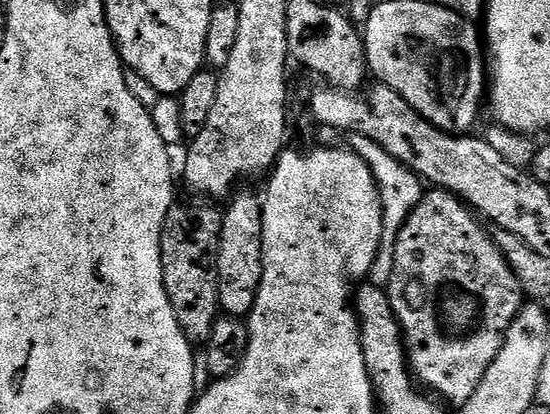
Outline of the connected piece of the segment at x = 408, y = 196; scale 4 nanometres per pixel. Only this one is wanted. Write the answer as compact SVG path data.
M360 133L350 134L349 147L371 168L373 179L379 188L379 198L383 204L383 244L379 246L379 254L375 260L375 266L371 268L369 274L370 280L374 284L383 287L387 280L391 278L393 271L393 251L395 250L395 240L401 231L401 227L409 219L409 215L417 207L417 203L423 198L425 192L424 182L420 177L402 165L389 151L380 148L373 139L369 139Z

